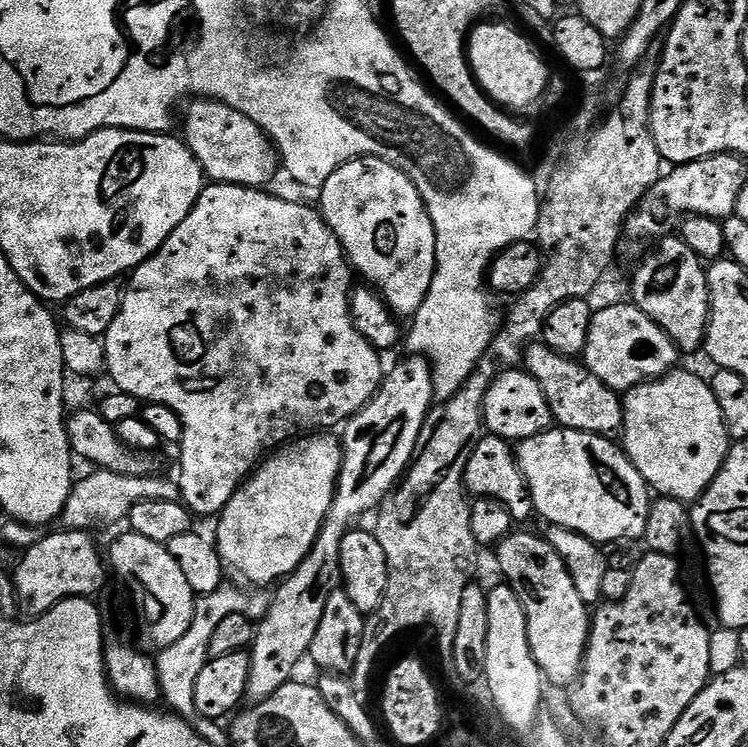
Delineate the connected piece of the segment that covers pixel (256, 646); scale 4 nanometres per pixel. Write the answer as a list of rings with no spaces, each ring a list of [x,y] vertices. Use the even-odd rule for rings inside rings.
[[[409,355],[408,360],[387,369],[380,389],[372,397],[369,404],[362,410],[355,412],[342,428],[342,447],[344,461],[340,467],[340,476],[336,480],[336,493],[332,499],[330,510],[320,527],[318,538],[314,546],[302,558],[298,567],[279,581],[276,593],[271,593],[266,614],[255,625],[256,637],[252,639],[250,649],[250,678],[248,679],[247,699],[252,704],[262,702],[274,694],[274,690],[289,683],[296,672],[296,667],[303,661],[310,650],[310,642],[314,642],[314,633],[318,630],[318,622],[322,622],[322,614],[326,610],[326,598],[337,587],[341,579],[340,547],[342,538],[353,527],[352,524],[359,516],[375,513],[389,492],[400,483],[405,472],[408,471],[420,442],[420,431],[426,422],[428,413],[434,404],[432,390],[432,365],[422,356]]]

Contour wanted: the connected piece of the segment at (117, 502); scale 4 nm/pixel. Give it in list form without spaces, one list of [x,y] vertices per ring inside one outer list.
[[[92,470],[89,476],[84,476],[75,481],[72,485],[72,493],[68,496],[68,501],[62,513],[63,527],[68,530],[90,530],[94,524],[116,524],[127,521],[130,510],[138,506],[138,502],[154,500],[156,502],[170,502],[180,500],[180,486],[175,479],[167,480],[164,474],[154,476],[131,476],[130,474],[114,474],[103,470]]]

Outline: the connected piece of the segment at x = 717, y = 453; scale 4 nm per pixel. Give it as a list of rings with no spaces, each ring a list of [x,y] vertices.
[[[673,370],[623,393],[622,447],[653,493],[695,502],[724,464],[730,437],[707,379]]]

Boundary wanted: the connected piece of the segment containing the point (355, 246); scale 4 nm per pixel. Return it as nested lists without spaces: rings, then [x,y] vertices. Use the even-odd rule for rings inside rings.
[[[360,156],[334,170],[318,189],[318,196],[318,211],[339,238],[355,275],[378,290],[397,317],[415,316],[436,273],[436,235],[407,172],[389,160]]]

